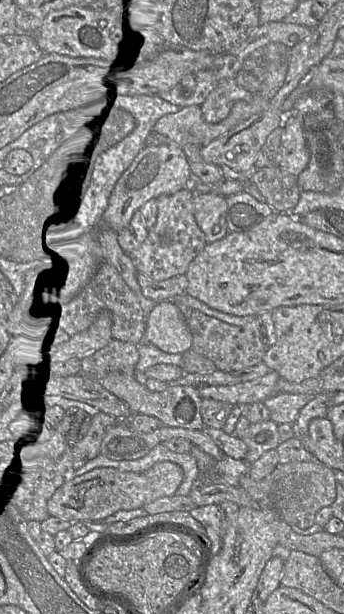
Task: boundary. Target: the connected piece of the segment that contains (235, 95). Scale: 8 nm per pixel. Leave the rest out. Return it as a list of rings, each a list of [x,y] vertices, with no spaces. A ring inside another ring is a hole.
[[[235,79],[220,80],[200,105],[207,123],[215,124],[224,120],[232,106],[241,100],[250,100],[253,94],[237,85]]]

